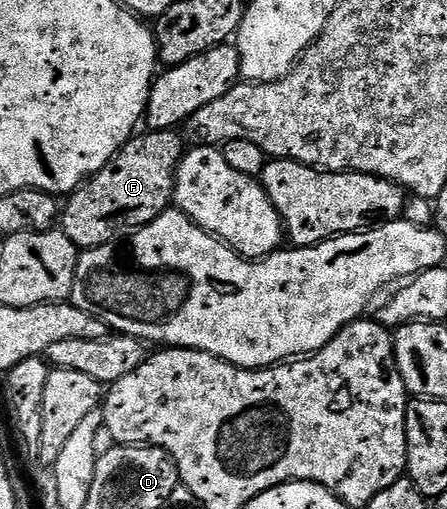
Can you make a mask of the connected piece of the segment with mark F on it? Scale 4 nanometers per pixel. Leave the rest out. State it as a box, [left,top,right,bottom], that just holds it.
[59,129,187,251]

